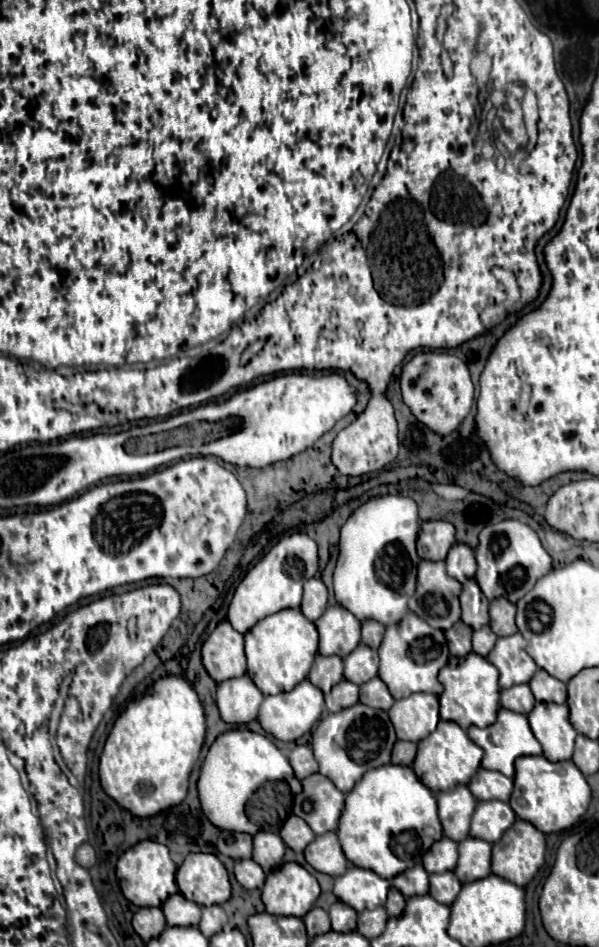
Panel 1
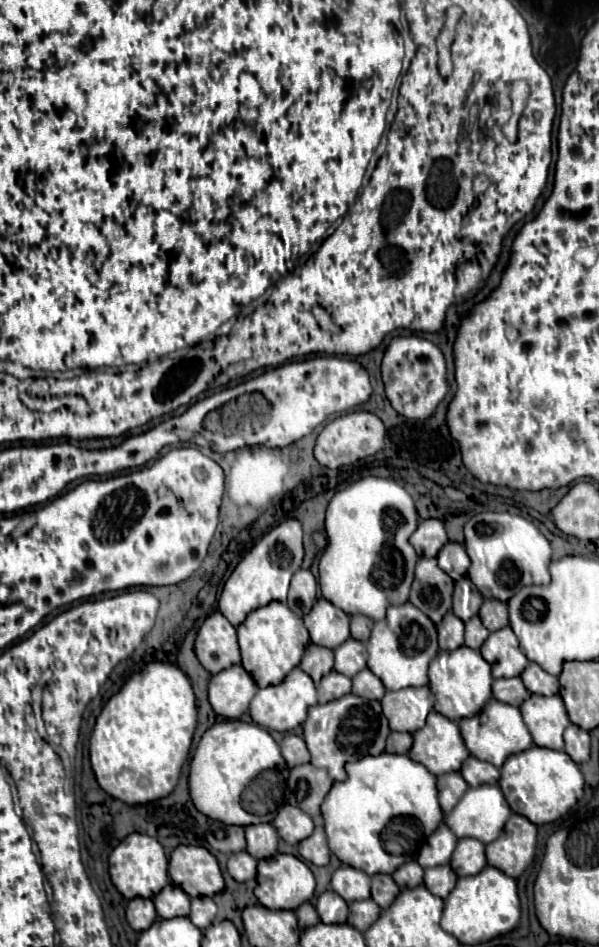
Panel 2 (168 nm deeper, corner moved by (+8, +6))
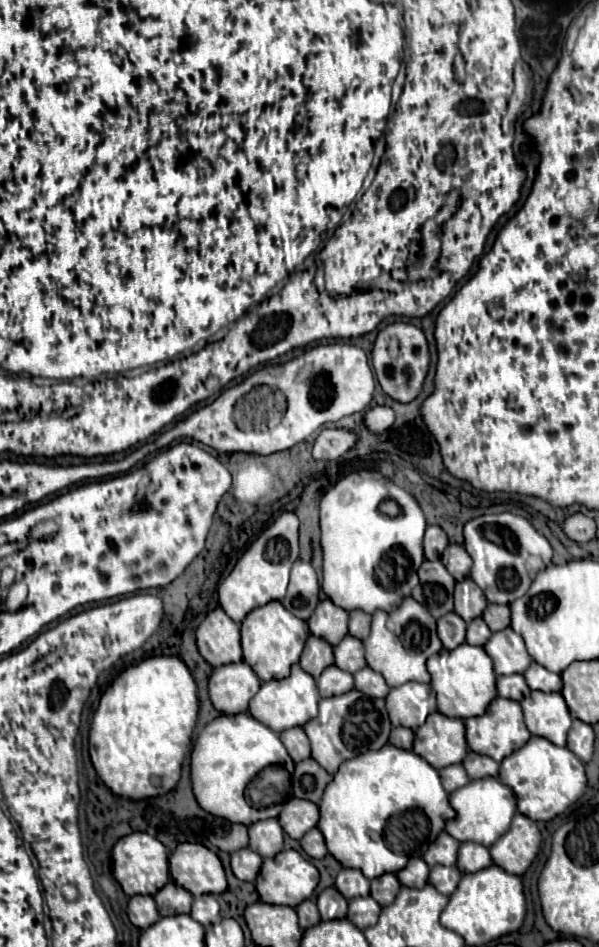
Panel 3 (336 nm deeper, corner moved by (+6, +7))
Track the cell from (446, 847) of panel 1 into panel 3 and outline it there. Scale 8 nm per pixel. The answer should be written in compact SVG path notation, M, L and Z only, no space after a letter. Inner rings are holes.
M442 832L438 838L430 844L428 852L424 854L426 864L442 864L442 866L454 866L456 864L456 852L458 852L460 842L456 838L450 838L450 834Z

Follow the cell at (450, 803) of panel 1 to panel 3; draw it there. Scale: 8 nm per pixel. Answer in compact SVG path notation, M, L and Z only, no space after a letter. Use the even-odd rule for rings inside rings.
M462 764L442 768L440 778L442 778L442 786L446 792L454 792L456 788L462 788L468 782L468 776L466 776L466 770Z

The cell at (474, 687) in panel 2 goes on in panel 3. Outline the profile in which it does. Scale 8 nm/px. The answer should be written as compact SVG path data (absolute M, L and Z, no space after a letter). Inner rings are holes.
M462 644L454 650L444 650L426 662L432 676L432 688L438 696L438 712L448 718L472 718L486 712L486 706L496 698L496 676L490 656L482 646Z

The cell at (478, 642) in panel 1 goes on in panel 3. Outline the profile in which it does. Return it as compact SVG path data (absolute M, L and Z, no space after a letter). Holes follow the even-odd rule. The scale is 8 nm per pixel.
M476 618L468 624L468 638L466 642L472 644L472 646L484 646L488 642L488 638L492 636L490 628L484 624L482 618Z

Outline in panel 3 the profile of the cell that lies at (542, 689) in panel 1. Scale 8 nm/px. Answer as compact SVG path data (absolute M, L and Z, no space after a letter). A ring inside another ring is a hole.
M536 662L530 664L530 668L524 672L524 678L532 690L540 690L540 692L560 692L562 690L562 678Z

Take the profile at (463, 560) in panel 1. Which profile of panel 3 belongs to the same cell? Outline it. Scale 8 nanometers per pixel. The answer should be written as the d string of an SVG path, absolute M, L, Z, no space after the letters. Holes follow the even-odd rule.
M450 544L450 546L446 548L446 552L442 554L442 564L446 566L446 570L448 570L458 582L462 582L462 580L468 576L470 566L472 566L470 556L466 554L464 546L460 546L460 544Z

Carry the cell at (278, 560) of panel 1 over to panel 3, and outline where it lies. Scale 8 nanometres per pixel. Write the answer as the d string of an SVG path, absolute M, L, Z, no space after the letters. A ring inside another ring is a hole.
M282 512L242 554L228 578L218 586L218 598L224 612L240 624L246 614L272 600L282 600L288 586L292 564L298 560L298 518L294 512Z

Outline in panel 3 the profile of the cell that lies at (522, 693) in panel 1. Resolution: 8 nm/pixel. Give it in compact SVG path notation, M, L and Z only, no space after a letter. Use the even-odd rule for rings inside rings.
M522 674L498 676L496 688L498 688L498 696L510 698L510 700L516 700L516 702L520 702L522 698L526 698L530 694L530 688L526 686L526 680L524 680Z

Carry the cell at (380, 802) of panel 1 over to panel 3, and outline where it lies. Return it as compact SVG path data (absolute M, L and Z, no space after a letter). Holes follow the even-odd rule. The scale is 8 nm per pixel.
M382 746L382 750L368 750L366 754L358 754L358 758L350 758L350 762L342 762L342 766L338 768L338 772L334 774L330 786L326 786L326 794L322 796L320 802L320 822L318 828L322 830L324 838L326 838L326 846L328 852L344 866L344 868L356 868L362 870L362 874L366 874L366 878L378 878L386 872L398 872L402 870L402 866L406 866L406 862L414 856L422 856L426 852L426 846L430 846L430 842L434 842L434 838L444 830L446 822L454 818L454 810L448 804L448 794L440 784L440 776L438 770L434 770L424 758L418 758L418 754L414 754L412 750L398 750L396 746Z

